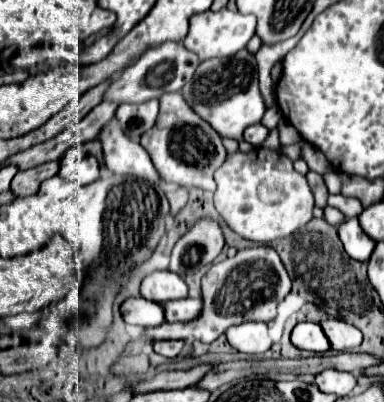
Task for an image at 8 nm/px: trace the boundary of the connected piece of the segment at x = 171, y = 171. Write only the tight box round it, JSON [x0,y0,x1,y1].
[141,92,227,190]

